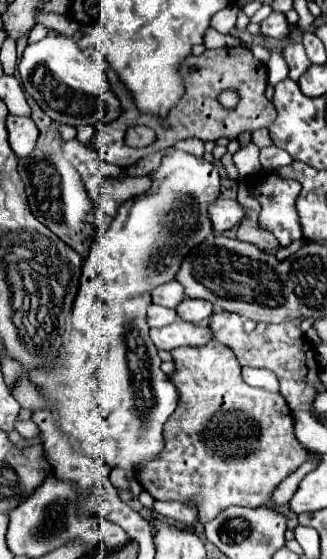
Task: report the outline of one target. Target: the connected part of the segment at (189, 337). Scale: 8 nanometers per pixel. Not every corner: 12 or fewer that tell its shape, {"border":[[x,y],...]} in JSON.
{"border":[[186,323],[150,329],[158,349],[204,345],[212,339],[208,325]]}

